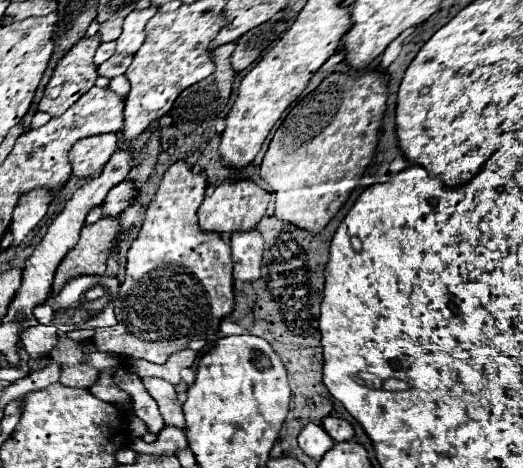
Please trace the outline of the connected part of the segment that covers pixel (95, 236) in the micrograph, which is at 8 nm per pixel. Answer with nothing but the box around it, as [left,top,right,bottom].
[53,217,121,295]

